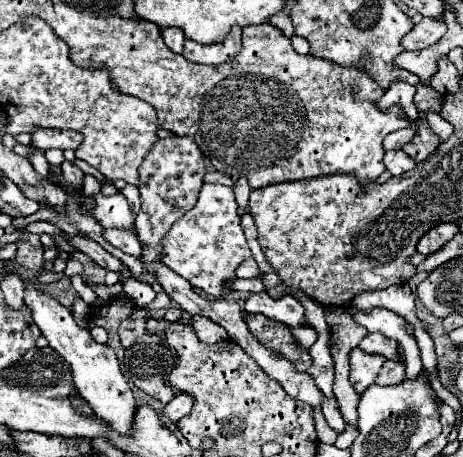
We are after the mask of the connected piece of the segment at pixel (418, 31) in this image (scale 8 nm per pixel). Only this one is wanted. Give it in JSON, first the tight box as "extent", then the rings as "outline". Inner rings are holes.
{"extent":[403,17,447,51],"outline":[[[425,17],[421,23],[417,23],[411,33],[407,33],[407,37],[403,37],[403,47],[407,51],[417,51],[423,47],[429,47],[433,43],[437,43],[447,31],[447,25],[443,19],[433,19],[433,17]]]}

